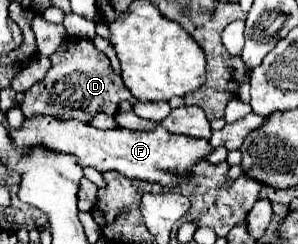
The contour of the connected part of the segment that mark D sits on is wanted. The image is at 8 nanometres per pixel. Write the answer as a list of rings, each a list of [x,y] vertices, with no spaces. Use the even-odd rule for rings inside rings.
[[[64,39],[64,43],[50,55],[52,67],[42,81],[34,83],[26,93],[20,109],[26,117],[52,115],[60,119],[80,119],[88,121],[96,113],[114,115],[118,111],[118,101],[132,97],[130,91],[122,87],[122,77],[114,73],[110,59],[98,51],[90,39]]]

